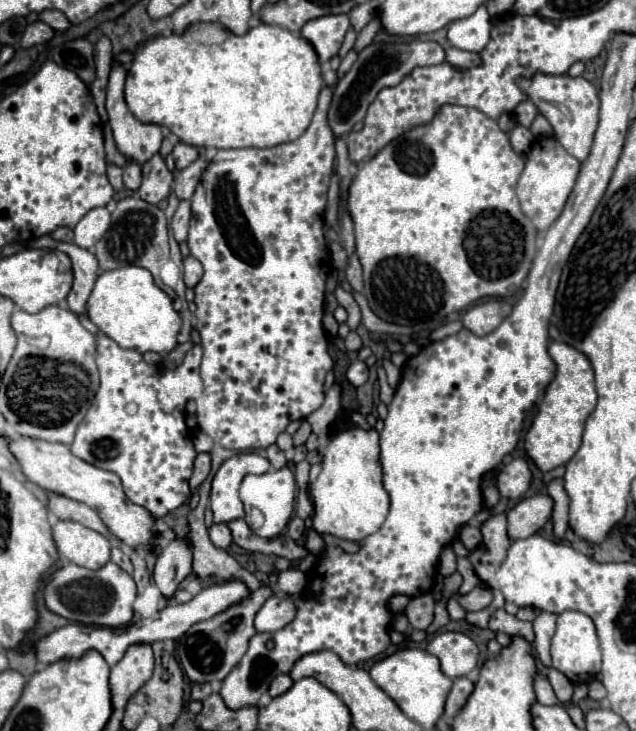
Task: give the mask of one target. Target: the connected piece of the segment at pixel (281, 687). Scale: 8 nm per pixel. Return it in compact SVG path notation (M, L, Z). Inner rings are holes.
M282 673L282 675L278 675L278 677L274 677L274 681L272 681L272 685L270 685L270 697L276 697L278 693L284 693L286 689L290 689L290 685L292 685L294 681L292 681L292 677L290 675L286 675L286 673Z

